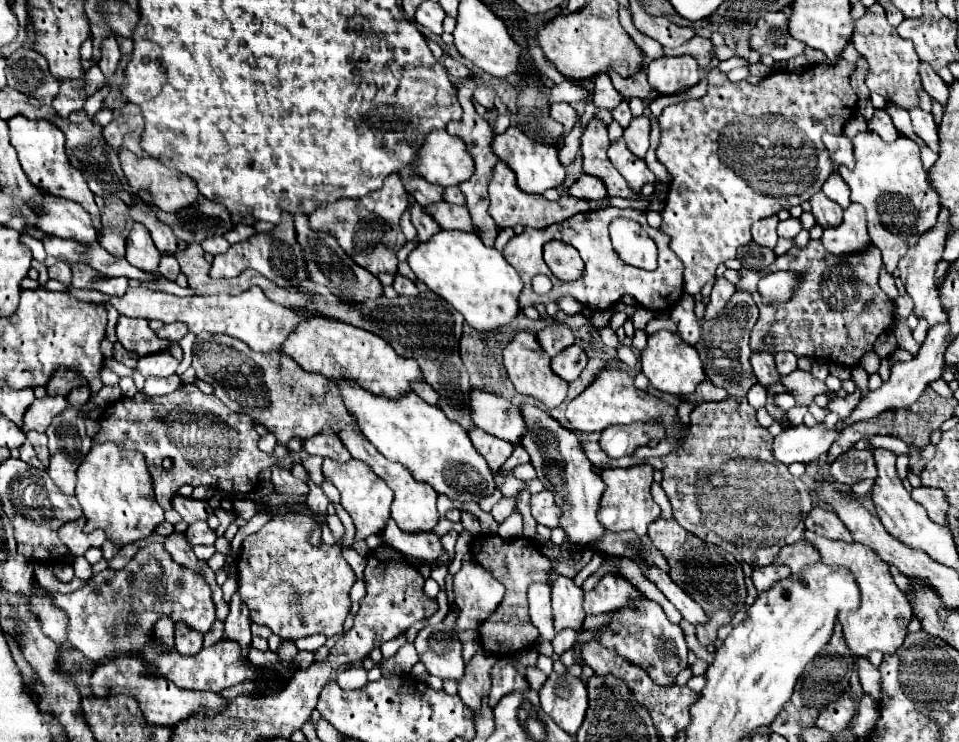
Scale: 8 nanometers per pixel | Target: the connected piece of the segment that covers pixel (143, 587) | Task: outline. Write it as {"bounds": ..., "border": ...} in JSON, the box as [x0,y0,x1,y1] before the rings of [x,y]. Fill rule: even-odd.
{"bounds":[53,543,215,663],"border":[[[161,543],[141,547],[121,571],[105,569],[93,575],[81,589],[65,595],[57,593],[53,599],[69,615],[69,641],[95,663],[141,651],[161,617],[169,617],[173,623],[185,623],[201,635],[215,621],[209,585],[199,575],[193,575],[193,571],[177,567]],[[125,625],[131,629],[129,637],[125,637]]]}

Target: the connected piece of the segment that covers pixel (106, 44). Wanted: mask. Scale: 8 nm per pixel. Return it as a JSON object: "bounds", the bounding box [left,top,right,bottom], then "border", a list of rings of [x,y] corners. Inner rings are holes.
{"bounds":[99,35,121,79],"border":[[[109,35],[109,37],[103,39],[103,43],[101,43],[101,61],[99,61],[99,67],[101,67],[101,71],[103,71],[103,75],[105,75],[107,79],[113,77],[119,59],[121,59],[121,53],[119,53],[117,39],[115,39],[115,35]]]}

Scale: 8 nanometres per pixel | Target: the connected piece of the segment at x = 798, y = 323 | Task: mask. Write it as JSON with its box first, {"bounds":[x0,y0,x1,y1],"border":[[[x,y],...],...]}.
{"bounds":[749,241,895,367],"border":[[[809,241],[805,249],[789,249],[769,267],[769,271],[781,269],[801,273],[803,281],[791,301],[759,307],[759,319],[749,341],[753,351],[763,351],[765,335],[771,335],[771,349],[765,349],[769,353],[791,351],[797,357],[823,359],[855,367],[859,359],[873,349],[877,337],[895,317],[893,301],[877,283],[881,271],[881,253],[877,247],[869,247],[865,255],[833,259],[833,255],[821,247],[821,241]]]}

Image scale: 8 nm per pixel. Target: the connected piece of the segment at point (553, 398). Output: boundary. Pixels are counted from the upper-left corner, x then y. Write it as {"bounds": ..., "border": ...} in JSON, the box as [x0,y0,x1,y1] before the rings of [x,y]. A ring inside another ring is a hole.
{"bounds":[503,331,567,409],"border":[[[521,331],[515,335],[515,339],[505,347],[503,351],[503,359],[505,359],[505,369],[507,375],[515,387],[517,393],[533,397],[537,401],[541,401],[543,405],[547,405],[549,409],[559,407],[565,397],[567,397],[567,383],[563,379],[557,379],[557,375],[551,371],[549,367],[549,355],[545,355],[539,347],[539,343],[535,341],[535,335]]]}

